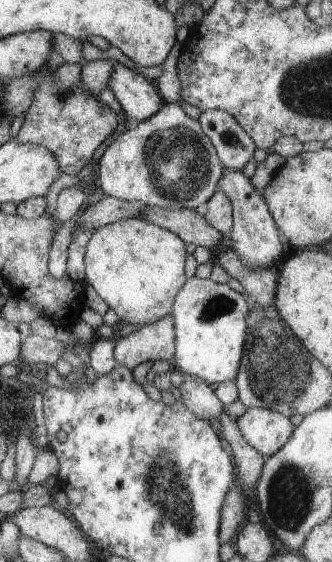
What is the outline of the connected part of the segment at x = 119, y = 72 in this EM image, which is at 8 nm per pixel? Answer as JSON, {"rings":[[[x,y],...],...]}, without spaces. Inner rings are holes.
{"rings":[[[114,62],[108,88],[112,89],[127,116],[134,120],[143,121],[154,116],[165,103],[154,81],[122,63]]]}

